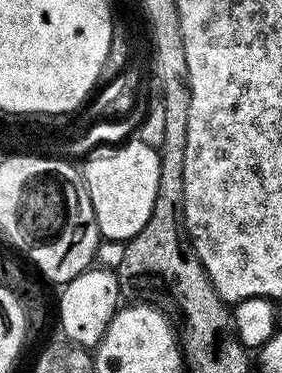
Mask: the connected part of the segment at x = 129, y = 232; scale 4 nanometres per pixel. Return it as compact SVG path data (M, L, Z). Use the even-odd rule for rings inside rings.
M127 139L118 147L96 152L84 161L87 162L81 165L83 186L93 203L100 238L124 243L133 239L149 223L149 211L153 211L153 199L157 199L159 151L141 140Z

